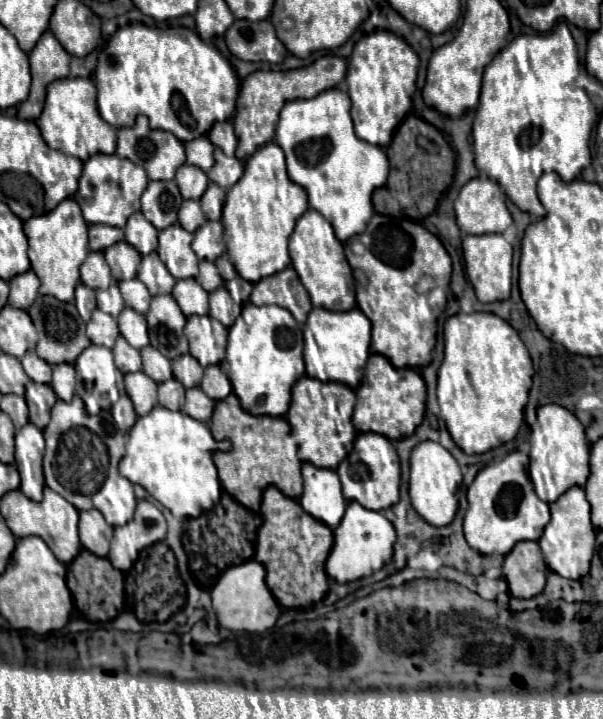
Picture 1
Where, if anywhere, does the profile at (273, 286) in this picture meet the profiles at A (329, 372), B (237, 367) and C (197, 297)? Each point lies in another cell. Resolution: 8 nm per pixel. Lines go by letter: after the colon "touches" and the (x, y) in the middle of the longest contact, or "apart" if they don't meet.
A: touches (306, 316)
B: touches (280, 307)
C: apart

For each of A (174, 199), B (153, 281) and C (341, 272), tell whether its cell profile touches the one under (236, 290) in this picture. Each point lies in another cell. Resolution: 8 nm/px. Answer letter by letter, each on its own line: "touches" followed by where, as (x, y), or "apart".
A: apart
B: apart
C: apart

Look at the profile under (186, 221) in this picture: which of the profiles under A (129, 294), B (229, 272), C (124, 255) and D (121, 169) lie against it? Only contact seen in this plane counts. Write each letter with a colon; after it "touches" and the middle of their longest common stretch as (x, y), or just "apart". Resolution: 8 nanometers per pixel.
A: apart
B: apart
C: apart
D: apart

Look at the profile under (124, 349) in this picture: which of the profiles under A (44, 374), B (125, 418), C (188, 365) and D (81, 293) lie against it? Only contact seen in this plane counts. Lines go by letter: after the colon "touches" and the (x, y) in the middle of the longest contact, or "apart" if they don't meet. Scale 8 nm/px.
A: apart
B: apart
C: apart
D: apart

